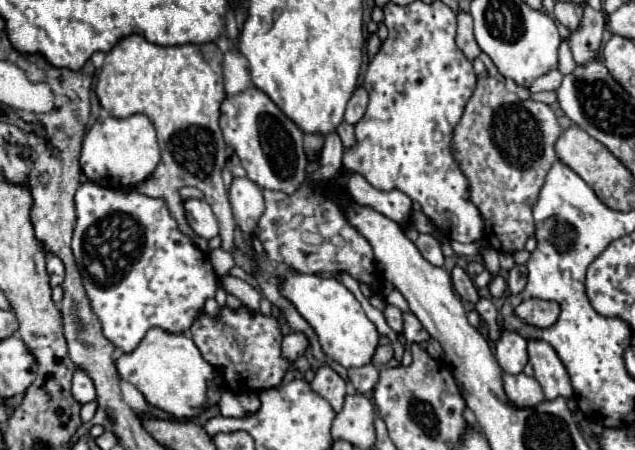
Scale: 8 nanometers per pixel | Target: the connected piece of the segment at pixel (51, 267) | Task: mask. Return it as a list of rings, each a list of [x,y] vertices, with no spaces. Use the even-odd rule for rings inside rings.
[[[48,254],[48,260],[46,260],[46,270],[50,274],[50,284],[52,286],[58,286],[64,282],[64,262],[58,258],[58,256],[52,256]]]

